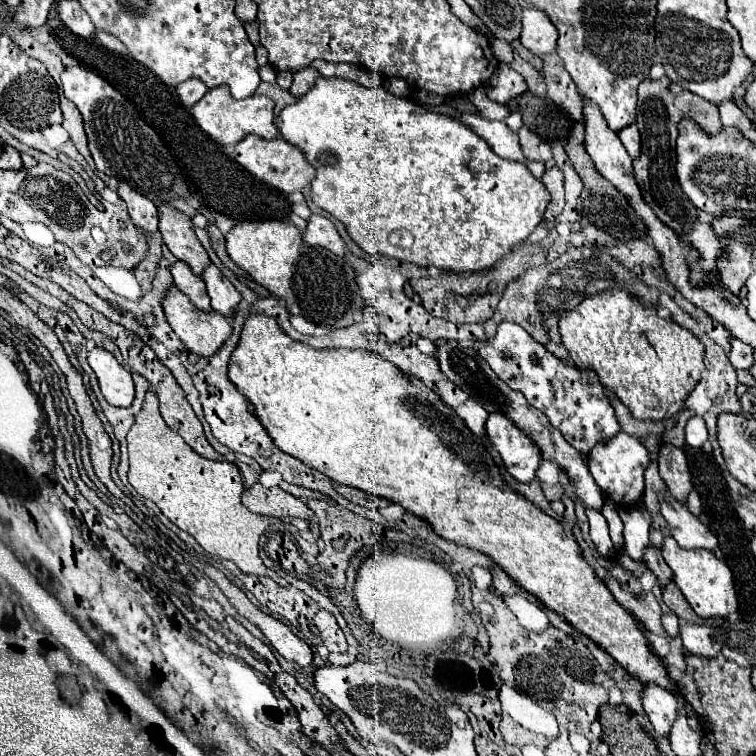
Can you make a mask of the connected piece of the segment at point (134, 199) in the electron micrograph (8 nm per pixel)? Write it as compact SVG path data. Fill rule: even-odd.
M119 183L117 193L127 203L129 217L137 227L145 231L157 231L157 207L153 205L153 201L131 189L127 183Z

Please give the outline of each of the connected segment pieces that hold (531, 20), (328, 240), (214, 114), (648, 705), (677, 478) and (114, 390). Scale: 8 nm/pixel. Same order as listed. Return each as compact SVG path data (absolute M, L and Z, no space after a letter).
M525 9L521 17L521 45L529 49L533 55L541 57L545 53L555 51L557 43L557 29L539 9Z
M311 215L309 221L307 221L307 229L303 231L303 239L305 243L309 245L319 245L319 247L325 247L327 251L335 253L335 255L345 255L345 243L343 239L339 237L335 225L323 217L323 215Z
M221 85L215 89L209 89L203 99L193 107L193 117L197 125L211 135L217 143L221 145L237 145L245 135L255 133L265 139L275 139L279 137L279 129L275 125L275 115L273 115L273 99L265 95L251 95L247 99L233 99L229 93L229 87Z
M645 683L641 691L641 703L645 713L649 715L649 721L655 727L655 733L661 737L667 737L671 723L677 719L677 701L673 693L655 683L649 683L649 685Z
M669 443L661 445L659 451L659 475L663 477L667 489L679 499L685 501L689 491L693 489L691 475L687 469L687 459L685 453Z
M93 347L89 351L89 365L93 367L103 397L109 405L129 407L135 397L135 385L131 373L103 347Z

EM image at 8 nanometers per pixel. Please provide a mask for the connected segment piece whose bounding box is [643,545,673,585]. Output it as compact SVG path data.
M647 545L645 553L643 553L643 561L645 561L647 569L651 569L651 571L657 575L657 579L659 579L661 585L667 585L667 581L673 579L673 573L671 573L669 565L663 561L663 557L661 557L661 549L659 549L659 547L655 547L655 545Z

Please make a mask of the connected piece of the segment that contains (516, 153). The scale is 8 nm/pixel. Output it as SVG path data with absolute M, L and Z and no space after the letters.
M465 113L465 115L461 115L461 121L467 123L479 137L483 137L489 143L489 147L503 159L527 163L521 147L519 147L517 133L511 131L503 121L487 121L487 119L479 117L477 113Z

